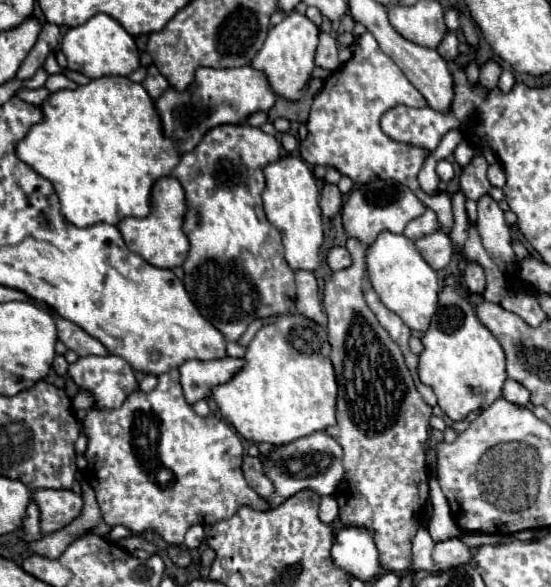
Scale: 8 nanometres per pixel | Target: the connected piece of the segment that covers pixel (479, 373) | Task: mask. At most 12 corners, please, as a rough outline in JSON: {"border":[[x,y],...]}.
{"border":[[444,277],[420,381],[452,421],[492,405],[504,351]]}

